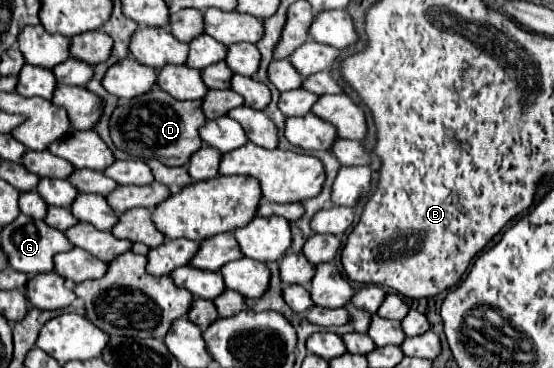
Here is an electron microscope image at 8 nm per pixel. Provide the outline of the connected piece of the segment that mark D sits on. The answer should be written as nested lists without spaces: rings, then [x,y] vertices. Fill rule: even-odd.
[[[152,89],[140,97],[120,101],[110,119],[110,135],[114,145],[132,157],[152,157],[168,167],[182,167],[204,145],[198,133],[204,123],[200,101],[178,101],[162,89]]]

